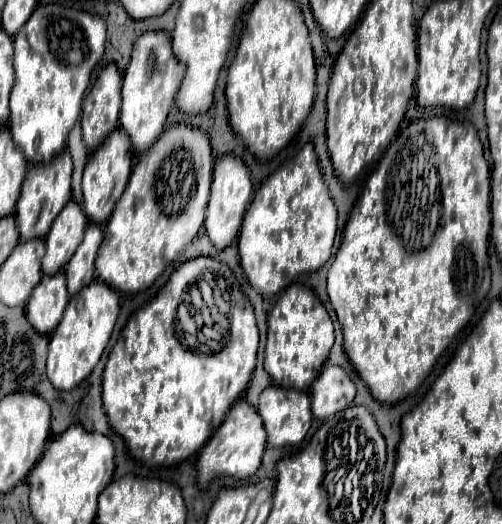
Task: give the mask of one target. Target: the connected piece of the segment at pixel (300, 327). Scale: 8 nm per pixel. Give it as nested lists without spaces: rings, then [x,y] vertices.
[[[291,284],[281,292],[273,310],[267,318],[267,348],[265,348],[265,370],[273,382],[285,388],[309,390],[313,380],[323,368],[333,346],[333,324],[319,302],[317,294],[309,286]]]

